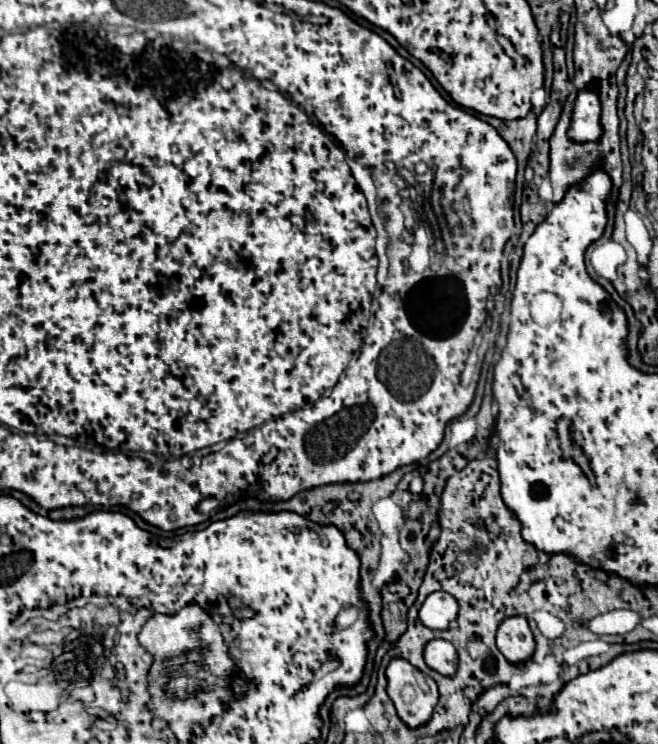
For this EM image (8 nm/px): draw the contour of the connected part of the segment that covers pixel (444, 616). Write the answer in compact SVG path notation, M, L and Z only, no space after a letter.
M435 591L425 599L425 603L419 611L419 617L421 617L423 625L427 625L429 629L445 631L445 629L449 629L453 619L457 619L457 613L459 613L457 599L453 599L453 595L445 593L445 591Z

